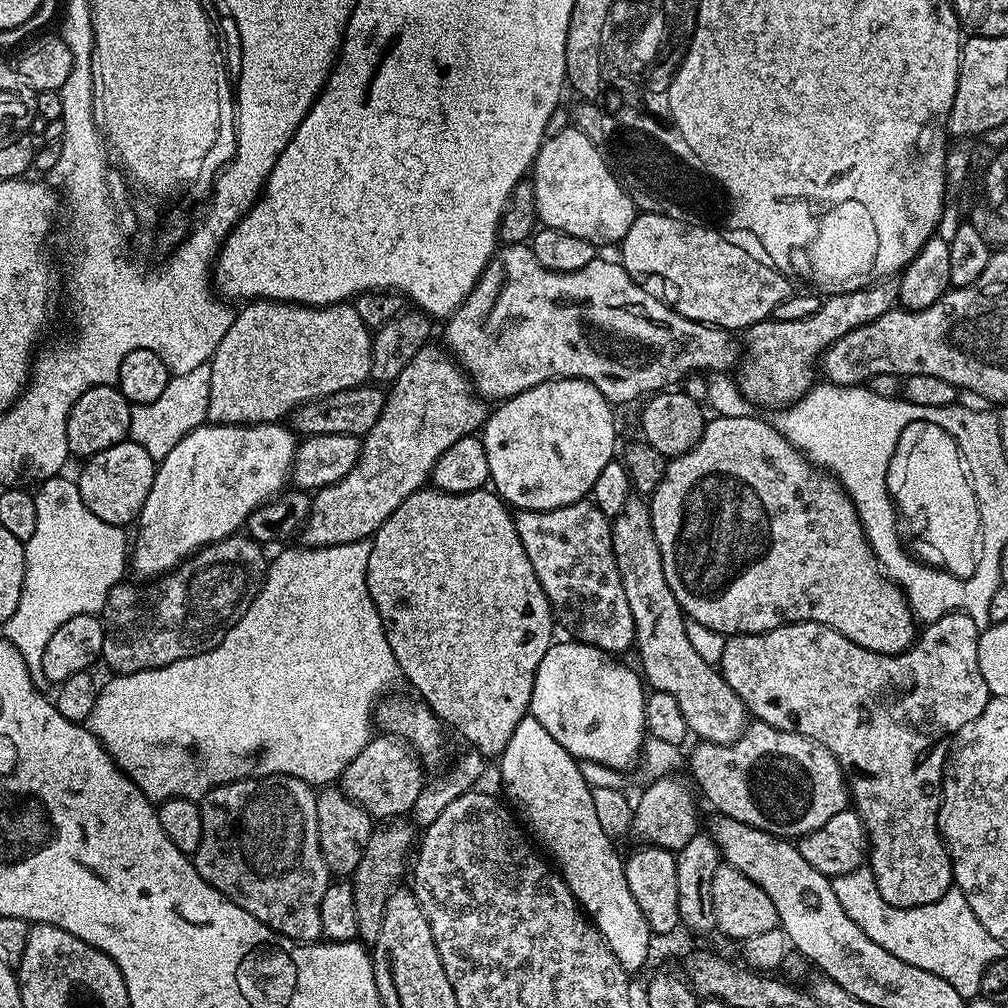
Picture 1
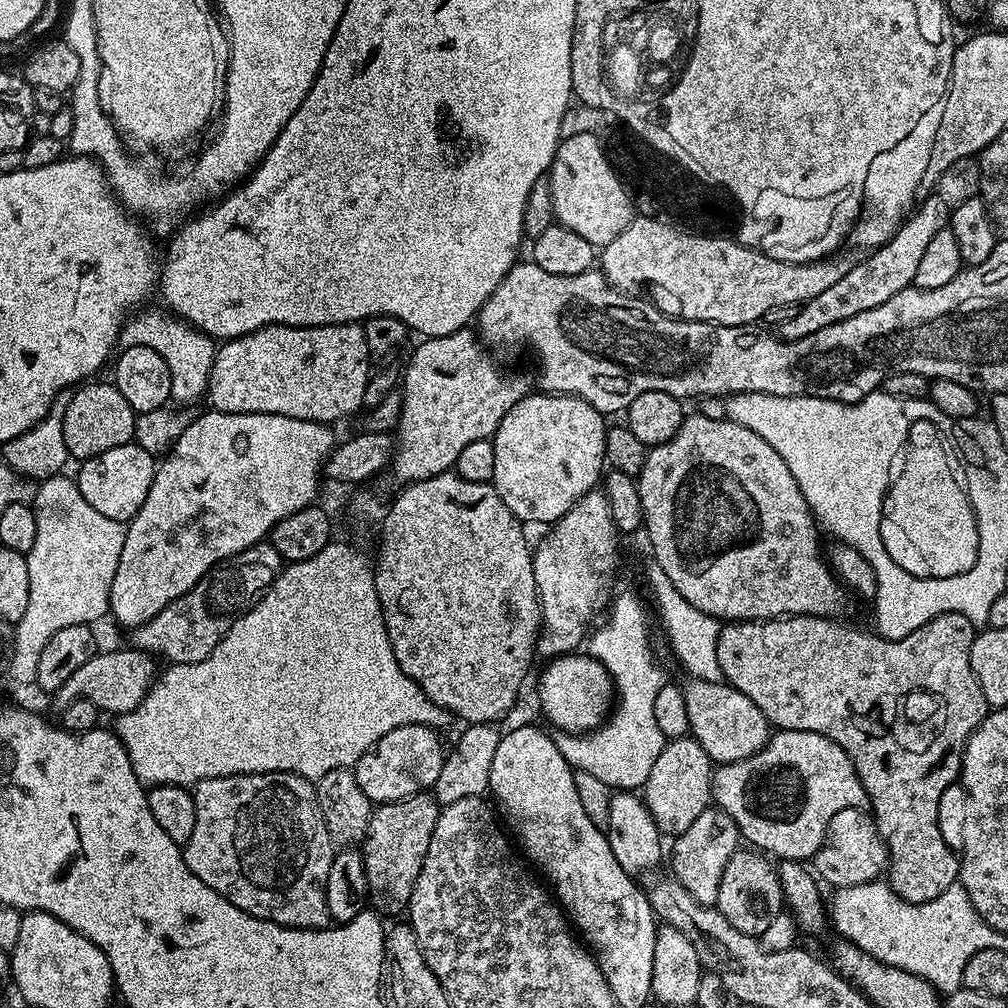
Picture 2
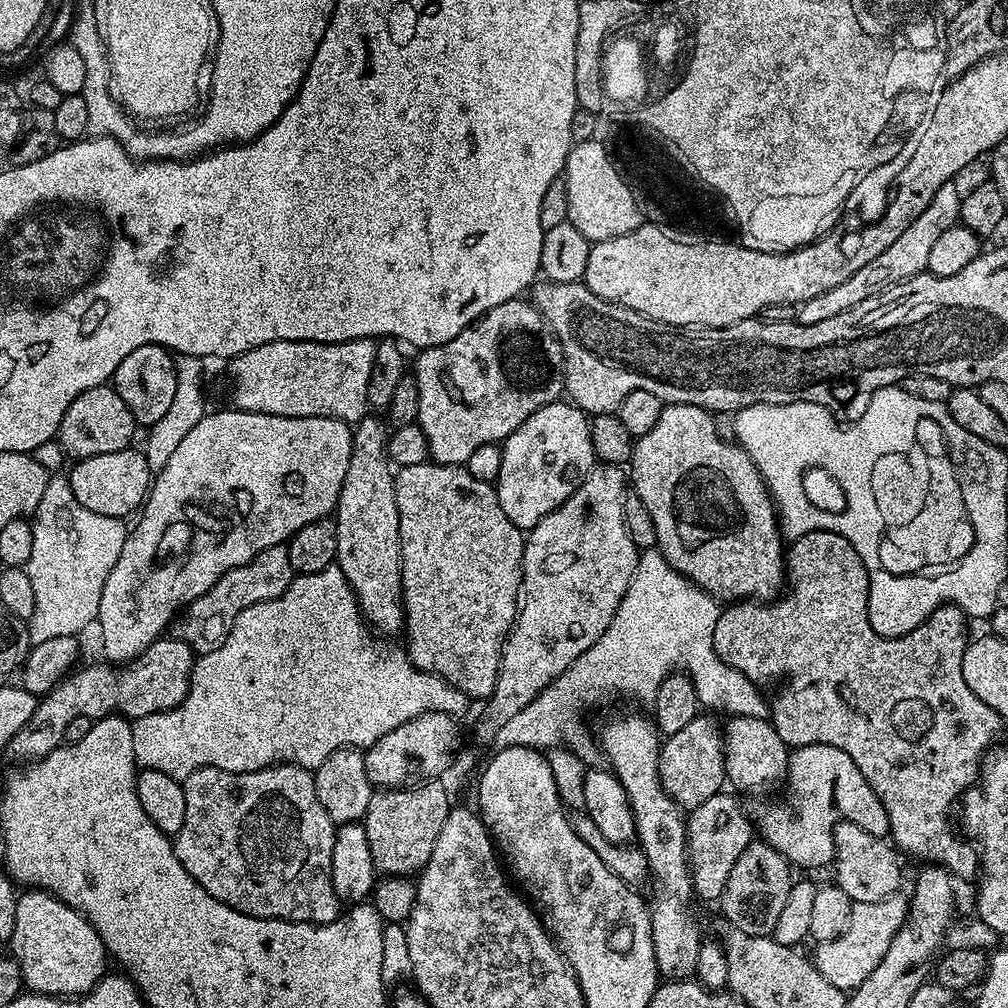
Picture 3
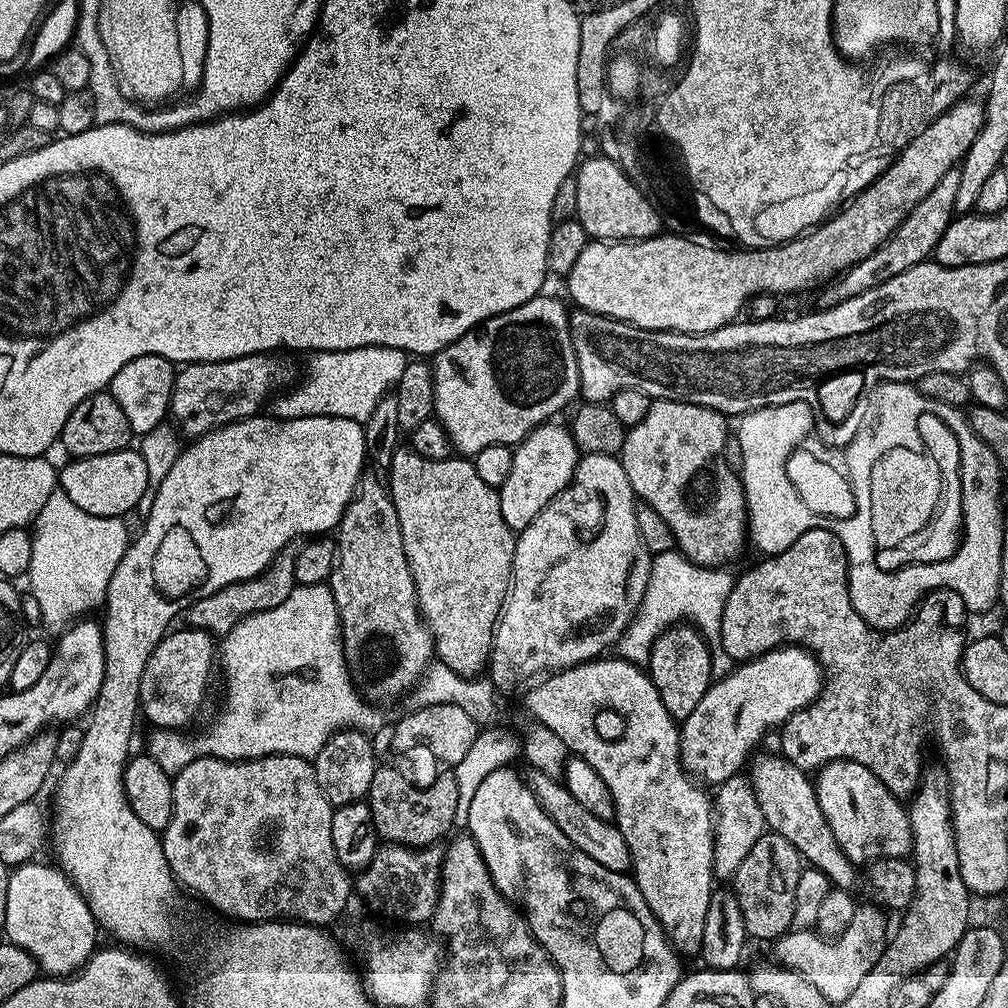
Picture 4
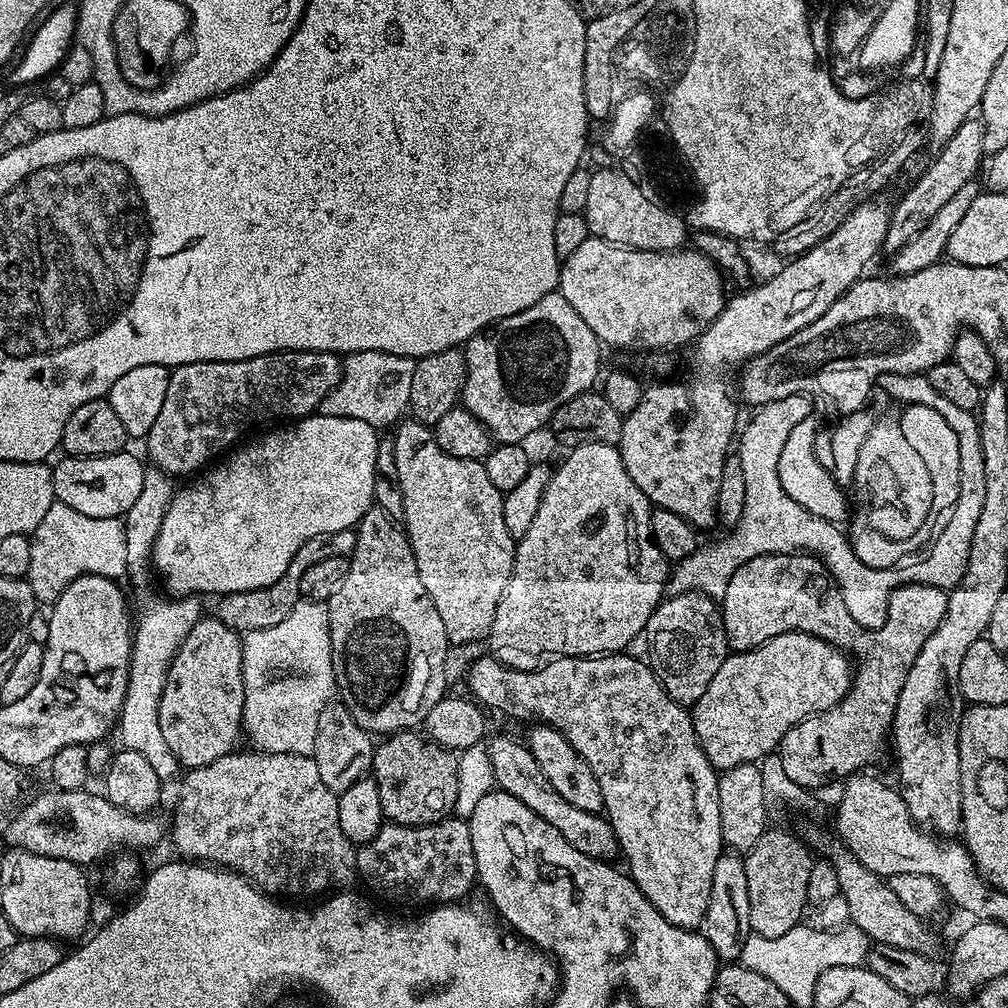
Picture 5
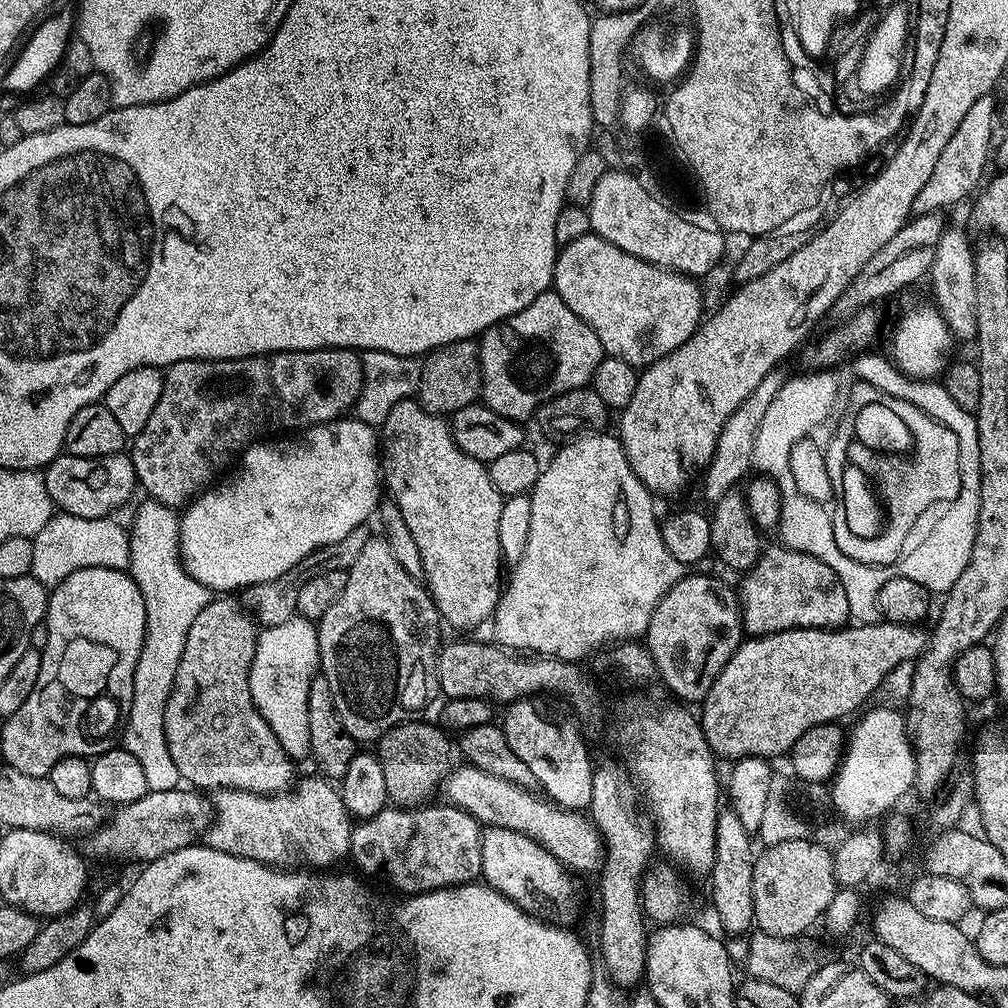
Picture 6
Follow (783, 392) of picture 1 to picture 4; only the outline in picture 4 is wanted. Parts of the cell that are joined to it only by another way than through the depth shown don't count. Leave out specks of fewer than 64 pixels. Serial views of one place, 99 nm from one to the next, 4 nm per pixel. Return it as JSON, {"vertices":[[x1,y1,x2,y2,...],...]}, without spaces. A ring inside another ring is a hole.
{"vertices":[[959,167,951,168,943,176,942,182,938,182,938,186,934,186,934,190,930,190,930,194,926,194,926,198,922,198,922,202,918,202,918,206,914,206,910,214,906,214,902,226,898,226,898,230,894,230,890,238,882,242,878,250,874,250,874,254,870,254,823,287,825,289,817,298,815,307,821,309,838,306,866,290,874,290,874,286,882,286,882,282,890,282,890,278,898,278,898,274,902,274,902,270,910,270,910,266,925,263,935,253,938,238,946,234,946,226,950,226,950,222,957,215,954,201,958,199,959,181]]}

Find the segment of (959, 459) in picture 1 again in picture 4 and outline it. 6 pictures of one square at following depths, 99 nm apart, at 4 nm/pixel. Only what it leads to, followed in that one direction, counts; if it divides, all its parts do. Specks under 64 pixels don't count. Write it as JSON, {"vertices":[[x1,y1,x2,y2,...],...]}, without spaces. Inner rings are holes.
{"vertices":[[918,440,916,448,906,446,902,450,908,450,908,452,924,450,930,456,930,468,934,464,936,478,938,478,938,488,936,488,936,498,934,498,934,504,930,508,926,520,914,532,910,532,908,536,904,536,902,540,898,540,896,544,890,544,890,546,880,544,878,540,876,540,876,546,872,544,872,562,874,562,874,566,886,578,900,578,900,574,908,572,910,568,938,566,938,564,956,560,958,554,960,554,960,550,962,550,962,546,966,544,966,530,970,530,968,522,966,522,966,510,964,510,964,490,962,490,962,482,964,480,962,480,962,470,956,472,956,500,948,500,948,484,944,484,944,468,940,468,940,463,937,463,932,452,928,452,920,444,920,440]]}

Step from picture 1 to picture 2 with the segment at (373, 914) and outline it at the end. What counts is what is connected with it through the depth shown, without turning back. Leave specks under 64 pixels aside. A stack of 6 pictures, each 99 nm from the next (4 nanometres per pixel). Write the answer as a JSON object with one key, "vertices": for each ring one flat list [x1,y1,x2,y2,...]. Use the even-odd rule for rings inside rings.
{"vertices":[[428,792,373,807,362,841,362,855,366,866,368,904,381,917,389,918,399,912,401,915,407,909,418,874,422,874,422,862,426,862,426,850,430,850,430,838,434,838,440,809,441,805]]}

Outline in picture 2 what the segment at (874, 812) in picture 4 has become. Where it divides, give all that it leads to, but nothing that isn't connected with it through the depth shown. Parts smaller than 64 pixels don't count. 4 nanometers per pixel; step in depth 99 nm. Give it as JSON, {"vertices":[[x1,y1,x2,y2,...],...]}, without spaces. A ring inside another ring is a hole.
{"vertices":[[776,730,769,735,766,746,745,760,719,765,712,773,712,798,738,826,741,837,753,849,781,860,808,862,824,844,828,823,838,810,864,808,869,803,866,790,854,770,854,762,838,742,817,732]]}

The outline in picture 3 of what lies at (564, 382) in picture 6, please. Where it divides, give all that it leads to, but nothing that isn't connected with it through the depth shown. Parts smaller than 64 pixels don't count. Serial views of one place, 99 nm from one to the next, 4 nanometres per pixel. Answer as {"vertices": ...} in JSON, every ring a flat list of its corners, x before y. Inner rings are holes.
{"vertices":[[527,299,507,300,464,328,450,342,425,348,416,360,414,375,418,386,416,423,426,434,429,457,437,464,467,465,478,446,500,444,534,410,555,404,565,395,564,355,558,338,535,305]]}

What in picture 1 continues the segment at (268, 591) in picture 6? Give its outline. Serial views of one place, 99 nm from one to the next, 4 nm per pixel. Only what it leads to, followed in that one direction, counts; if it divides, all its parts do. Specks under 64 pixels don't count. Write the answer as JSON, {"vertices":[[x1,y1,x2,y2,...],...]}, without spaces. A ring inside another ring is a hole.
{"vertices":[[237,534,228,536,225,540,219,540,213,544,208,544,205,548,189,556,184,563,172,569,171,572,159,577,149,588,135,588,129,582,121,582,115,584,108,595,108,602,104,605,102,613,103,619,106,621,106,631,104,634,104,654,103,663,108,663,113,673,127,674,130,672,146,672,154,668,162,666,170,666,170,662,178,662,182,658,194,658,198,654,202,654,206,650,210,650,214,646,218,646,218,642,222,642,222,638,231,630,238,622,238,618,242,618,242,614,246,614,246,610,250,610,250,602,254,602,256,595,260,593,260,586,264,582,264,576,268,573,270,563,269,557,264,557,265,549,257,544,251,536,247,534]]}

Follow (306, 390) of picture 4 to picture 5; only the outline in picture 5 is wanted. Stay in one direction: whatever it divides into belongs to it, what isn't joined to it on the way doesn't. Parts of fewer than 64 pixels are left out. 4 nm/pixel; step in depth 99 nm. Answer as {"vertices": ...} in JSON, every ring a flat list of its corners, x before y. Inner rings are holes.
{"vertices":[[350,352,343,357,342,371,338,386,330,390,330,394,318,409,321,416,337,416,338,418,358,418,371,428,383,430,384,427,395,425,408,412,410,381,414,378,416,360,411,356,386,354,385,352]]}

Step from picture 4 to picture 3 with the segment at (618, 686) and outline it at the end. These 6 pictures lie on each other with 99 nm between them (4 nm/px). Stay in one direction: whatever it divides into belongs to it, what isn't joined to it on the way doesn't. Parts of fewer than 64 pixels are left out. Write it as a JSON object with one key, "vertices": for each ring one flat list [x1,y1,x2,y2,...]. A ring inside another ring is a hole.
{"vertices":[[645,716,614,717,601,730,600,736,598,732,598,748,603,755,604,752,608,755,610,770,626,790,636,823,636,840,644,851,650,869,653,896,653,900,650,900,650,915,657,973,668,980,687,980,695,977,702,935,696,925,696,916,688,905,694,900,694,893,692,869,688,867,686,816,662,786,656,769,662,740,655,723]]}

